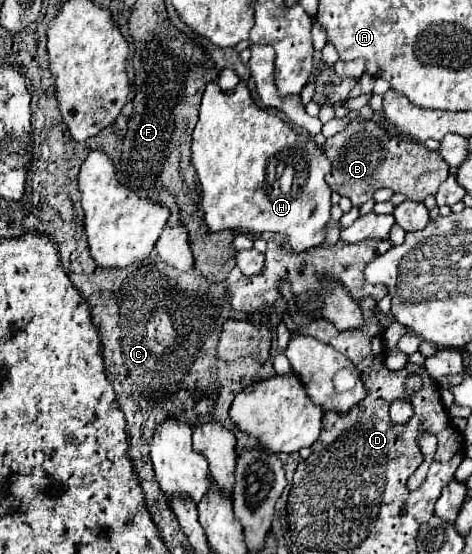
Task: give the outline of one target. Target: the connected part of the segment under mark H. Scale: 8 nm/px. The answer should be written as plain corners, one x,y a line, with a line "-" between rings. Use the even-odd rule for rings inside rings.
214,82
204,90
200,118
192,132
192,166
200,178
202,210
208,232
232,230
236,234
280,232
288,238
292,252
304,252
324,242
324,228
330,220
330,188
324,176
332,164
314,140
296,134
278,116
258,108
244,82
232,92
222,92

